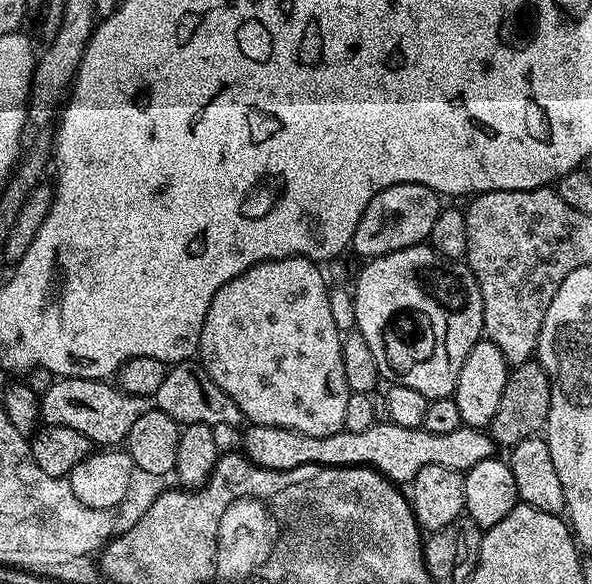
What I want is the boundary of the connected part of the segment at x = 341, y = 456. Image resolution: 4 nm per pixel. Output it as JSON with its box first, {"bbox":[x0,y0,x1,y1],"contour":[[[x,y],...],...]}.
{"bbox":[242,422,498,484],"contour":[[[381,422],[366,428],[366,432],[342,429],[323,438],[306,436],[297,430],[287,430],[281,426],[248,424],[243,427],[242,433],[242,453],[255,466],[271,470],[289,470],[299,466],[366,466],[377,474],[383,474],[393,484],[411,483],[417,472],[427,466],[466,472],[474,468],[474,464],[482,464],[482,460],[493,457],[498,450],[491,433],[466,425],[454,428],[454,432],[435,434],[426,432],[423,428],[398,428],[393,422]]]}

